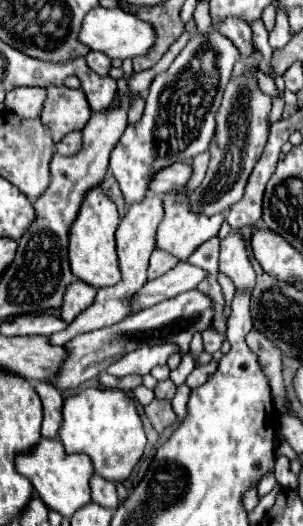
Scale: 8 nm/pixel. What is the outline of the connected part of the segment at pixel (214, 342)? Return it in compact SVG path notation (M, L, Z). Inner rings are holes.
M204 330L202 338L204 338L204 350L210 352L210 354L214 354L216 350L220 350L222 342L226 340L226 336L222 332L210 332L210 330Z

